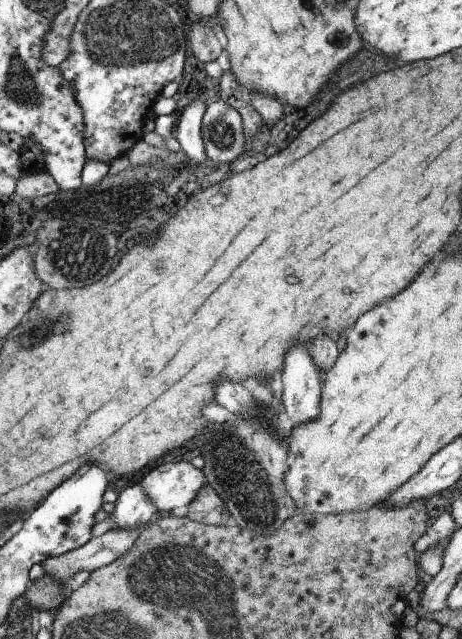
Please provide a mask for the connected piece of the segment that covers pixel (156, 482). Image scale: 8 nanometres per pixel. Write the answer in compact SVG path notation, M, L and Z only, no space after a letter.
M188 460L164 461L146 474L139 486L158 510L157 515L169 514L174 508L188 506L204 486L203 475Z

